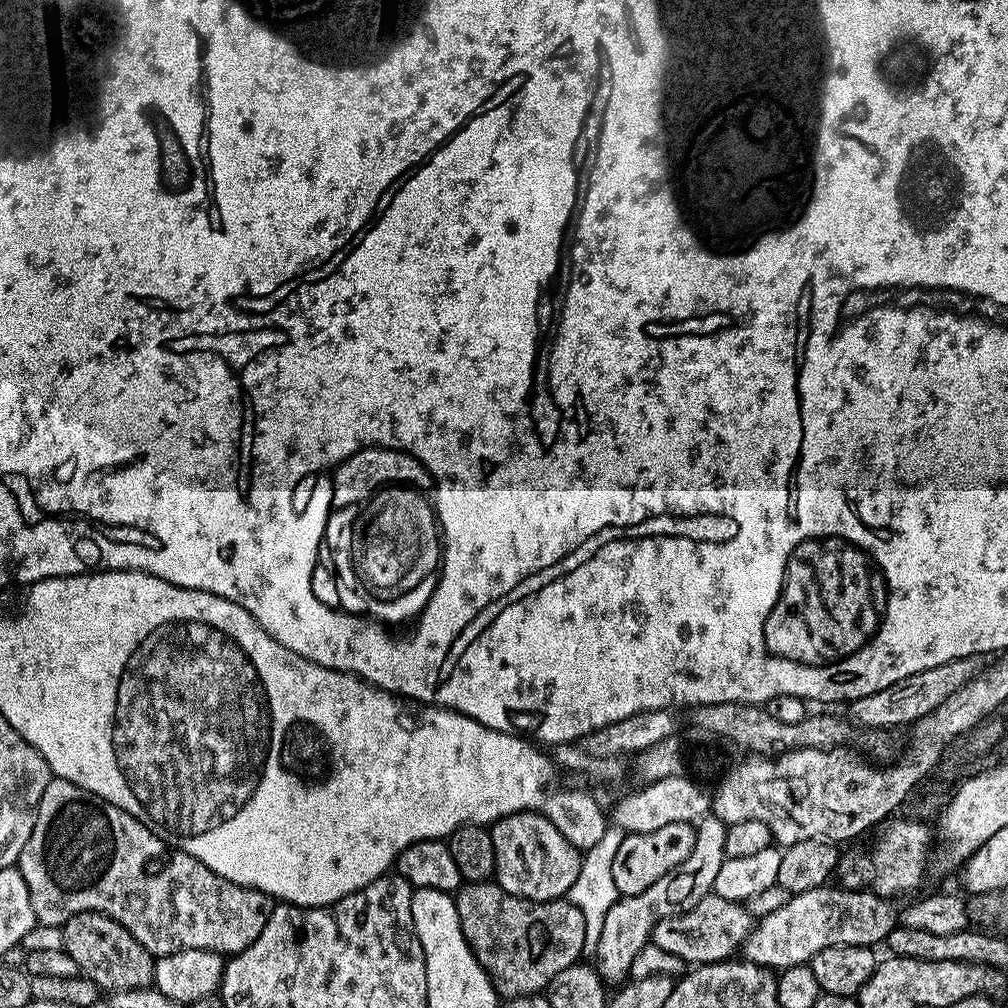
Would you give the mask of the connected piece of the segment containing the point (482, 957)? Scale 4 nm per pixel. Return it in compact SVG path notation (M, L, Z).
M468 882L455 893L454 899L456 902L456 923L462 926L464 941L472 947L472 956L478 958L480 971L485 972L488 976L488 983L495 988L497 997L511 998L514 996L534 996L543 993L547 989L549 982L554 978L554 974L562 974L562 970L566 970L566 966L577 963L583 957L580 955L586 952L584 945L586 922L583 921L582 911L578 910L578 907L567 898L558 900L527 900L502 890L502 886L495 882Z

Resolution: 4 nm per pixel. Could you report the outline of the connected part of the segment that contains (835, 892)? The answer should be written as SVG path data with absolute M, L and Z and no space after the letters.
M825 886L797 892L786 906L774 914L759 917L751 934L744 939L743 959L763 968L783 970L811 961L818 950L830 946L883 945L889 934L898 926L897 909L892 909L887 899L872 890L853 890L839 886Z

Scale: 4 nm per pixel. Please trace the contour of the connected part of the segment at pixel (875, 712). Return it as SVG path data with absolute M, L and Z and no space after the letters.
M979 656L958 658L954 662L946 662L942 666L934 666L930 670L922 670L918 674L910 674L910 678L902 678L902 682L894 682L894 686L886 686L886 690L874 690L874 694L866 694L862 698L851 701L847 705L847 715L853 725L864 730L892 730L910 726L926 714L930 714L954 690L962 690L966 682L970 682L982 671L982 660Z

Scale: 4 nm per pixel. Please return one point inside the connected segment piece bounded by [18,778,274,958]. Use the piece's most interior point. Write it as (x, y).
(84, 855)

